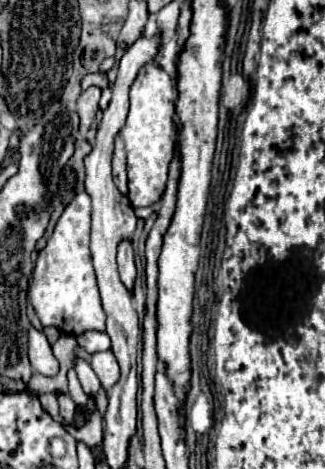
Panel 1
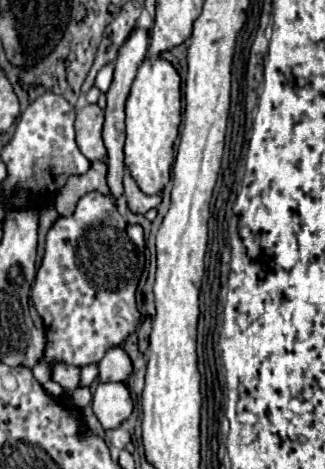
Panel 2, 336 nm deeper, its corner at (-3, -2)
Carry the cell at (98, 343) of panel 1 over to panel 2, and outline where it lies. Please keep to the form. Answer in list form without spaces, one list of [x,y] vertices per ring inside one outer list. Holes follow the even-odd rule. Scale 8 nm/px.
[[[112,348],[100,360],[100,382],[124,382],[132,374],[132,362],[122,348]]]

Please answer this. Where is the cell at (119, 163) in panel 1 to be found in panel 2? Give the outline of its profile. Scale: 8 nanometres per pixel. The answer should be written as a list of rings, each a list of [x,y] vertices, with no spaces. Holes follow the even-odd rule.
[[[124,172],[124,192],[126,192],[128,208],[134,214],[146,214],[150,208],[158,208],[158,204],[162,202],[160,196],[148,196],[148,194],[140,192],[140,188],[136,186],[136,182],[132,180],[132,176],[128,172]]]

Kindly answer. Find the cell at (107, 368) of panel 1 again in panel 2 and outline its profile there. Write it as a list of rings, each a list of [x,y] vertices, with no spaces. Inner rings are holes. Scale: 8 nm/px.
[[[100,384],[92,398],[92,410],[104,430],[118,428],[132,414],[132,398],[126,384]]]

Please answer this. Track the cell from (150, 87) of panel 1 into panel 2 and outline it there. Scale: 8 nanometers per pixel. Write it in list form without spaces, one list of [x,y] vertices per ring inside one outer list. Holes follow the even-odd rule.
[[[164,58],[144,60],[138,68],[126,102],[124,144],[124,164],[144,194],[160,194],[170,180],[170,168],[174,162],[174,140],[182,122],[180,100],[180,76],[176,68]]]

